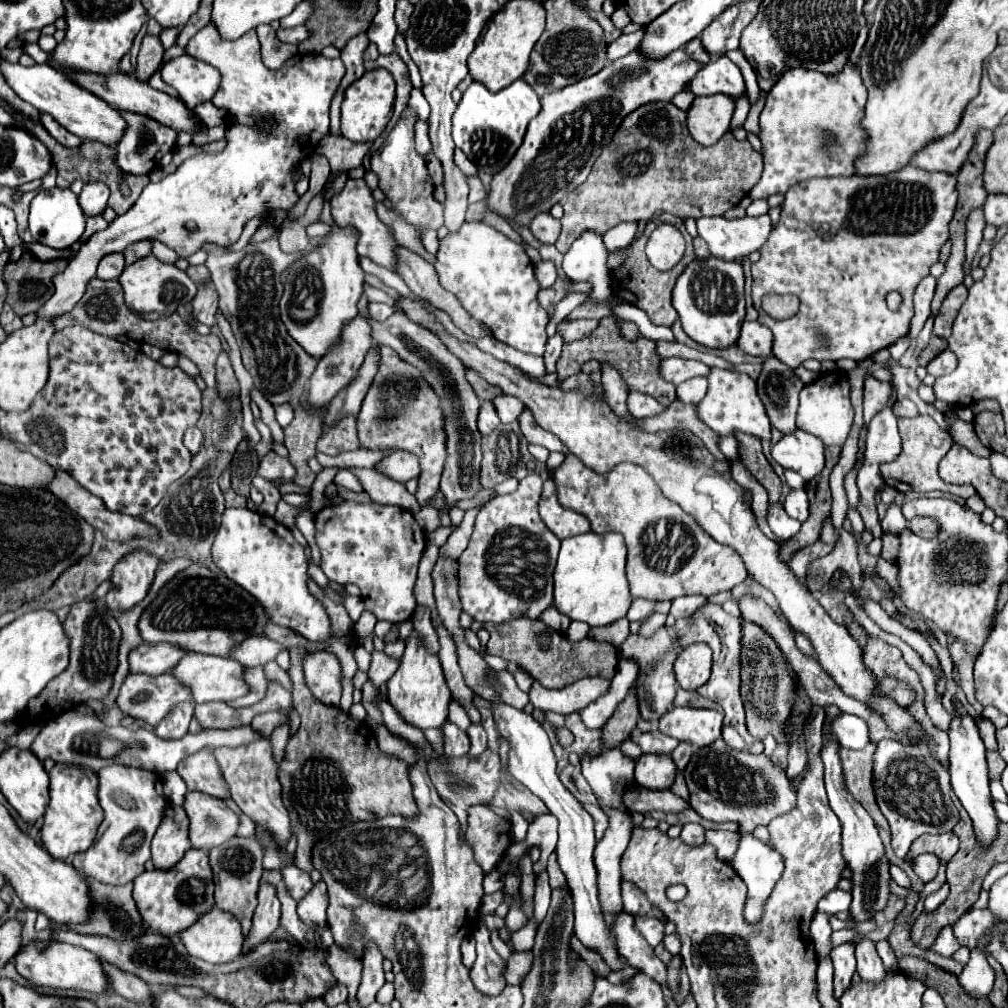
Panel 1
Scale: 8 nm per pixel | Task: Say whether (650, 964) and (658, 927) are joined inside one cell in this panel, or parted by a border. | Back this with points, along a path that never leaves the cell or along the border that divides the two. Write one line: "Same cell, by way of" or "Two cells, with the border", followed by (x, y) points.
Two cells, with the border (635, 917), (635, 927), (643, 934), (643, 937), (645, 937), (645, 939), (649, 942), (649, 945), (652, 945), (654, 948)

